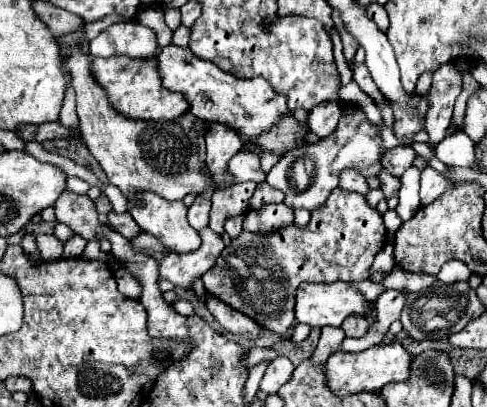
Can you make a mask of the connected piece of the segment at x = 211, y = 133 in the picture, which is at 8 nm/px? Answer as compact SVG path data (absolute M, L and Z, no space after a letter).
M213 123L211 129L207 129L205 135L207 141L207 169L213 175L219 189L231 187L231 175L227 173L229 159L243 147L243 141L235 131L231 131L227 125Z

